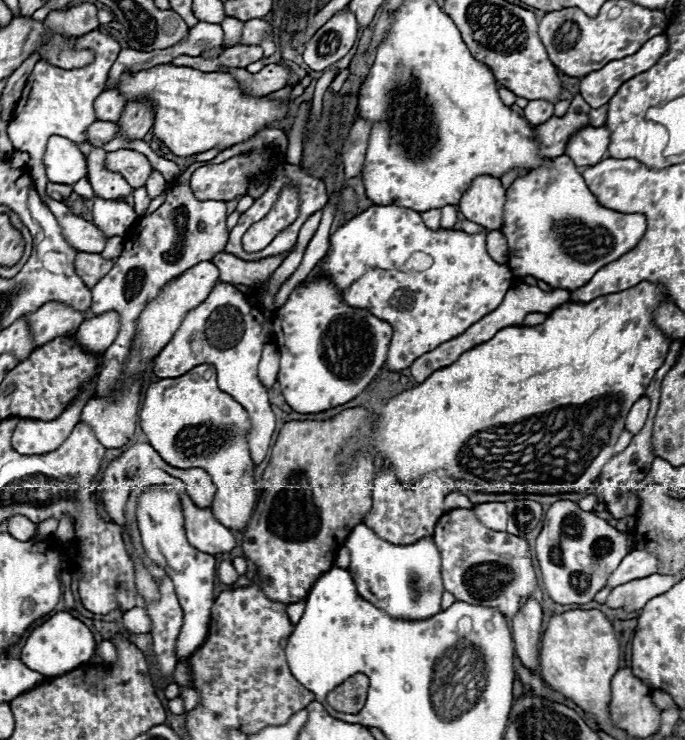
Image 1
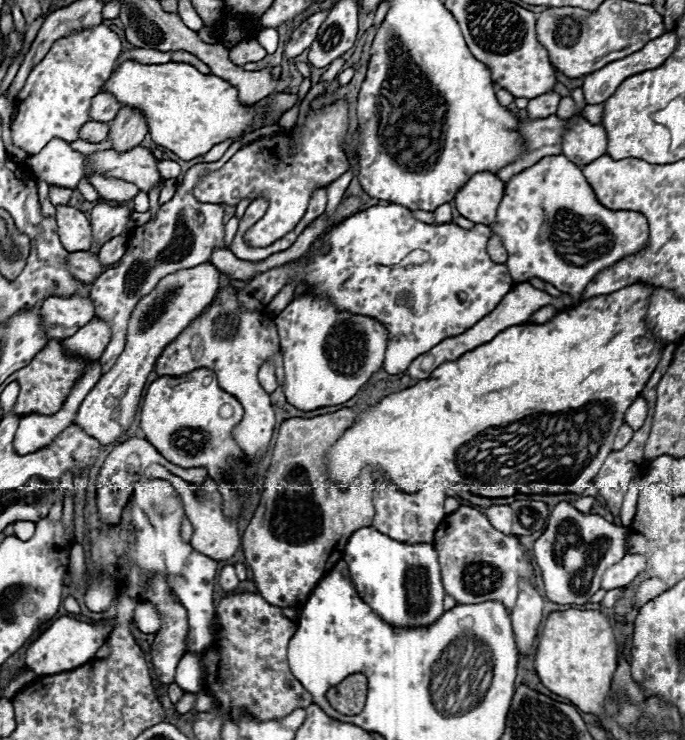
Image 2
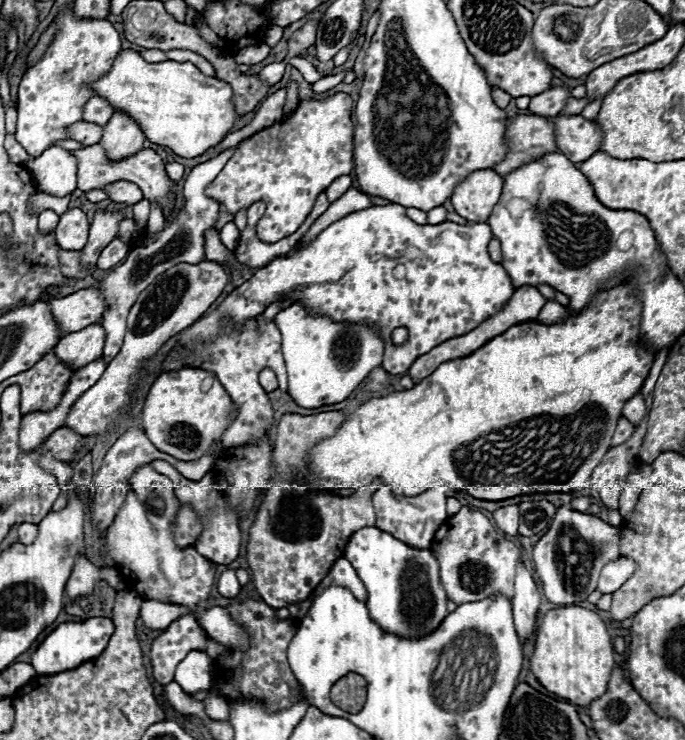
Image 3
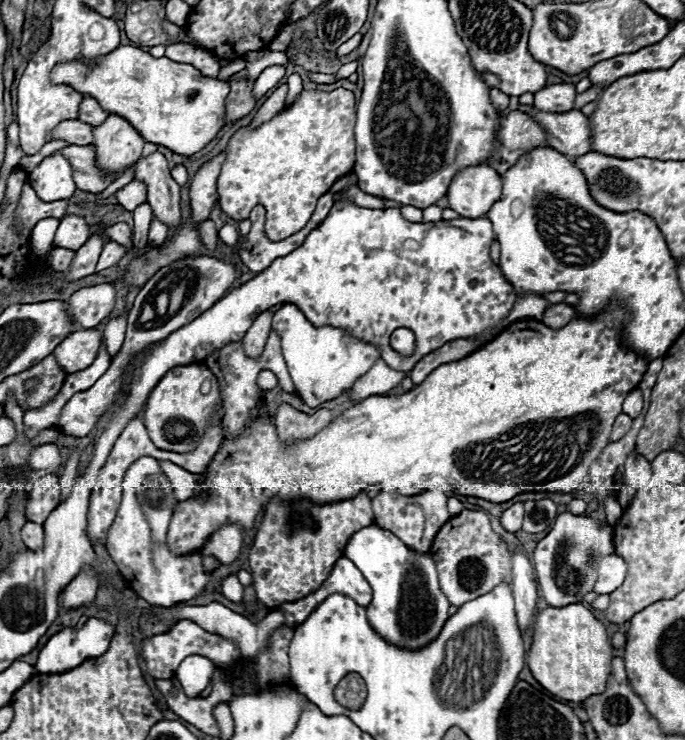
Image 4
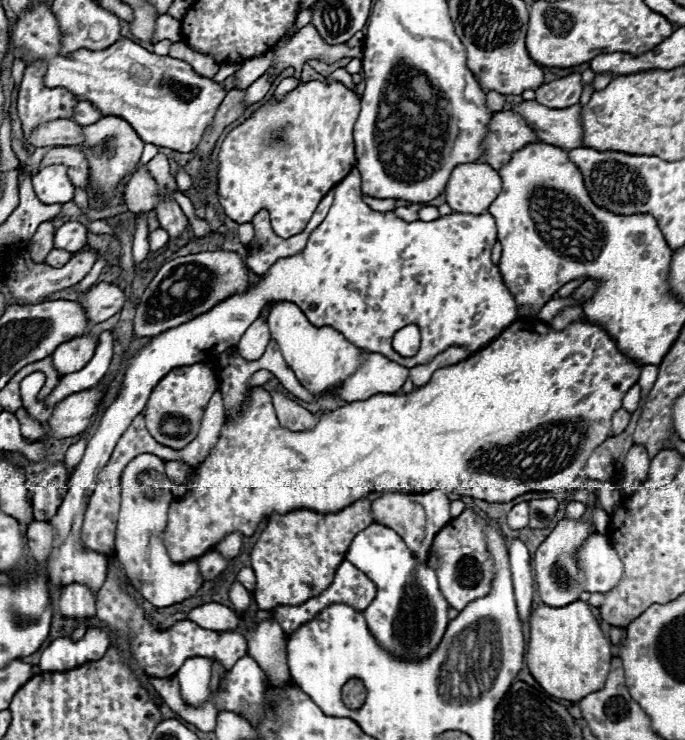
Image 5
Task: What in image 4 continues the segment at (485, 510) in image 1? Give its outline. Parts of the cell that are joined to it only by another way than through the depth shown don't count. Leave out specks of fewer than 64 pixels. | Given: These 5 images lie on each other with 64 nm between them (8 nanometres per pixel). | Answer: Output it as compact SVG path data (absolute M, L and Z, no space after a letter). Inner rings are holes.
M522 502L510 506L508 510L502 512L500 516L500 524L506 532L518 532L522 528L522 518L524 518L524 508L522 508Z

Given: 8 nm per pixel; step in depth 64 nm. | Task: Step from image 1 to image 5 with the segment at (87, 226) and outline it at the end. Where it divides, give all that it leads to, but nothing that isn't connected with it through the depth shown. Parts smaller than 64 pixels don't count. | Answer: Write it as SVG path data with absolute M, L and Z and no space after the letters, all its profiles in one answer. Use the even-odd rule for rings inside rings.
M68 220L64 222L54 236L54 246L56 248L66 248L66 252L78 252L86 246L86 226L76 222L76 220Z

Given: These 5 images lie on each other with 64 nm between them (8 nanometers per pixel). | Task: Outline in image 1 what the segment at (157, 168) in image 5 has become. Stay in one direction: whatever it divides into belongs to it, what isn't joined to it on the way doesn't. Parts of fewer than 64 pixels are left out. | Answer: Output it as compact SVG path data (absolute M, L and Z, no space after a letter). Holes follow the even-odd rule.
M118 150L118 152L108 152L106 156L106 166L114 172L120 172L124 176L124 180L132 186L144 186L150 172L152 172L152 164L150 160L134 150Z

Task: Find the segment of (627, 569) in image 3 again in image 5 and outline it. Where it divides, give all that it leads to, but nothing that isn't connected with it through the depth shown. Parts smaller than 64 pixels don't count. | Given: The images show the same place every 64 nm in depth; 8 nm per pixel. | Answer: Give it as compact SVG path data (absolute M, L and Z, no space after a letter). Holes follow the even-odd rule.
M602 534L590 536L590 540L578 550L578 564L582 564L582 572L586 572L586 590L588 592L608 592L612 590L622 574L624 564L610 546L608 538Z

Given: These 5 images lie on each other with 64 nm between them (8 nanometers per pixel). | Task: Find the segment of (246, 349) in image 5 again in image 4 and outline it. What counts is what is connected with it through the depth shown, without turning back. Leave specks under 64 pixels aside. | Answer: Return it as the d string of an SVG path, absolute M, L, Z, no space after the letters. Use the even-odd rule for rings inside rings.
M274 308L262 312L254 320L252 328L246 332L246 336L244 336L244 348L246 348L248 356L258 356L258 352L262 352L262 344L266 344L266 336L270 332L272 316L274 316Z

